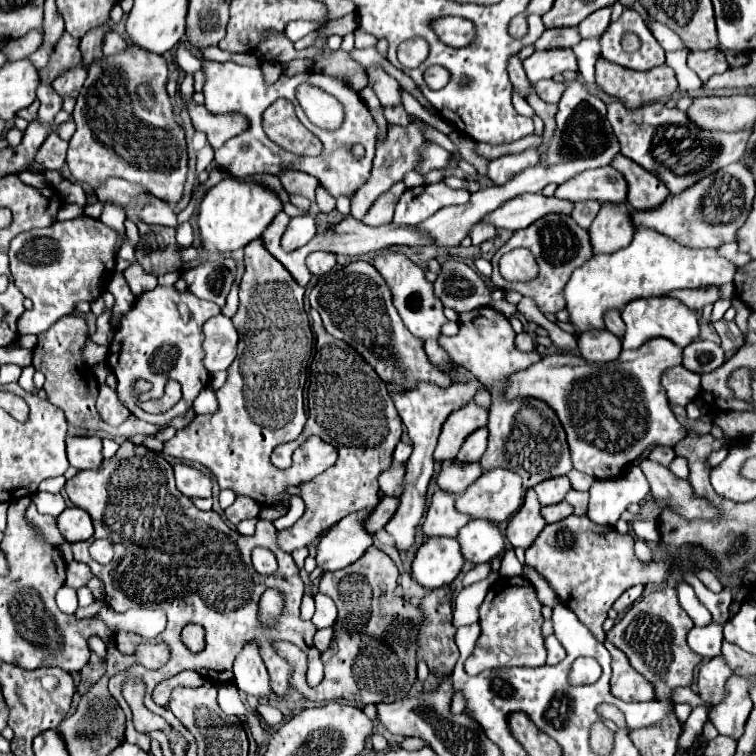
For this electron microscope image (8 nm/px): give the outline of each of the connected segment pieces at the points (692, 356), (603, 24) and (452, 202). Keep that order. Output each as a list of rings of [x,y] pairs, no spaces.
[[[696,339],[684,347],[682,365],[694,373],[710,373],[724,363],[724,349],[712,341]]]
[[[604,7],[598,9],[596,13],[588,15],[580,25],[578,25],[578,33],[582,39],[590,39],[590,37],[600,37],[604,33],[604,29],[608,27],[610,23],[610,13],[612,9],[610,7]]]
[[[442,181],[434,185],[406,189],[396,205],[392,223],[396,225],[418,225],[438,209],[468,203],[470,192],[464,189],[446,187]]]

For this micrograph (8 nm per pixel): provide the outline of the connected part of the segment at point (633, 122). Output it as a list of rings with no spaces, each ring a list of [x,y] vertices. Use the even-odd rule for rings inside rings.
[[[614,101],[608,105],[608,119],[622,145],[622,155],[646,171],[656,173],[656,177],[666,183],[670,193],[680,193],[702,177],[740,161],[750,137],[750,129],[738,133],[702,131],[690,123],[684,111],[666,109],[662,103],[650,103],[640,109],[624,109],[620,101]]]

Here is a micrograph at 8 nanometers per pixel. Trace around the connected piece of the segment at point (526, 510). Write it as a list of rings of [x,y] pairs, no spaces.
[[[528,489],[522,507],[518,509],[518,513],[514,513],[514,517],[510,517],[506,527],[506,537],[512,543],[512,547],[528,549],[534,543],[534,539],[540,535],[542,527],[546,525],[544,517],[540,515],[540,509],[542,505],[536,499],[534,489]]]

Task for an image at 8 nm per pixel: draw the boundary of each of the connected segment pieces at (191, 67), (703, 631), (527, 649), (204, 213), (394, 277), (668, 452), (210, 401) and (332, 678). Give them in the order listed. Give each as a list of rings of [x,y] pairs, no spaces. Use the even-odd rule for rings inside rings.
[[[178,45],[178,49],[176,49],[176,65],[186,75],[190,75],[190,73],[194,73],[194,71],[198,71],[202,67],[202,59],[196,57],[196,55],[192,55],[184,45]]]
[[[712,621],[708,627],[694,627],[688,633],[688,647],[704,659],[720,655],[722,645],[722,625]]]
[[[526,577],[522,579],[498,579],[482,607],[480,607],[480,627],[482,635],[476,643],[474,653],[466,659],[466,673],[478,675],[484,669],[492,667],[540,667],[546,663],[546,649],[542,637],[542,605],[536,597],[534,587]]]
[[[226,177],[204,195],[198,207],[198,229],[202,247],[212,253],[228,253],[246,247],[250,241],[258,239],[264,233],[274,215],[280,211],[282,203],[272,191],[264,189],[258,183]]]
[[[382,253],[382,255],[378,255],[374,259],[374,267],[378,269],[378,273],[384,277],[386,285],[390,287],[394,307],[398,309],[398,313],[400,313],[406,329],[412,335],[416,335],[418,339],[422,339],[430,363],[434,363],[434,367],[438,367],[442,373],[452,373],[458,365],[450,359],[450,355],[446,353],[446,349],[442,349],[440,343],[438,343],[438,339],[442,335],[440,329],[442,329],[444,323],[448,323],[448,319],[444,315],[442,301],[434,295],[432,283],[426,281],[424,269],[418,267],[418,265],[414,265],[406,255],[400,255],[400,253]]]
[[[658,445],[658,447],[652,447],[650,449],[650,455],[648,455],[650,459],[654,459],[654,461],[660,461],[662,465],[670,465],[670,461],[676,457],[676,453],[674,453],[674,449],[672,447],[662,447],[662,445]]]
[[[210,387],[202,389],[202,393],[200,393],[200,395],[196,397],[196,401],[194,401],[194,411],[196,411],[198,415],[202,415],[202,413],[214,413],[216,407],[218,407],[218,401],[216,401],[214,391],[212,391]]]
[[[375,546],[364,555],[334,573],[320,577],[320,593],[334,599],[338,619],[330,647],[320,655],[324,663],[324,679],[318,687],[308,687],[306,677],[294,677],[290,687],[310,701],[356,701],[386,703],[404,699],[416,681],[416,635],[422,621],[418,607],[396,597],[398,569],[394,561]]]

